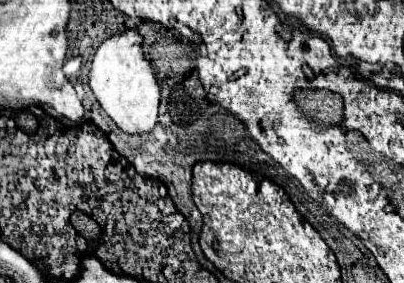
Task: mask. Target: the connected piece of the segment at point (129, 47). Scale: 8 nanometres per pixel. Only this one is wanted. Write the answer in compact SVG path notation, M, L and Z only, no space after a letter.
M137 30L115 34L97 48L89 72L89 86L101 108L109 114L109 118L117 124L121 132L147 134L157 124L159 86L151 70L151 64L143 56L141 36L137 34Z

